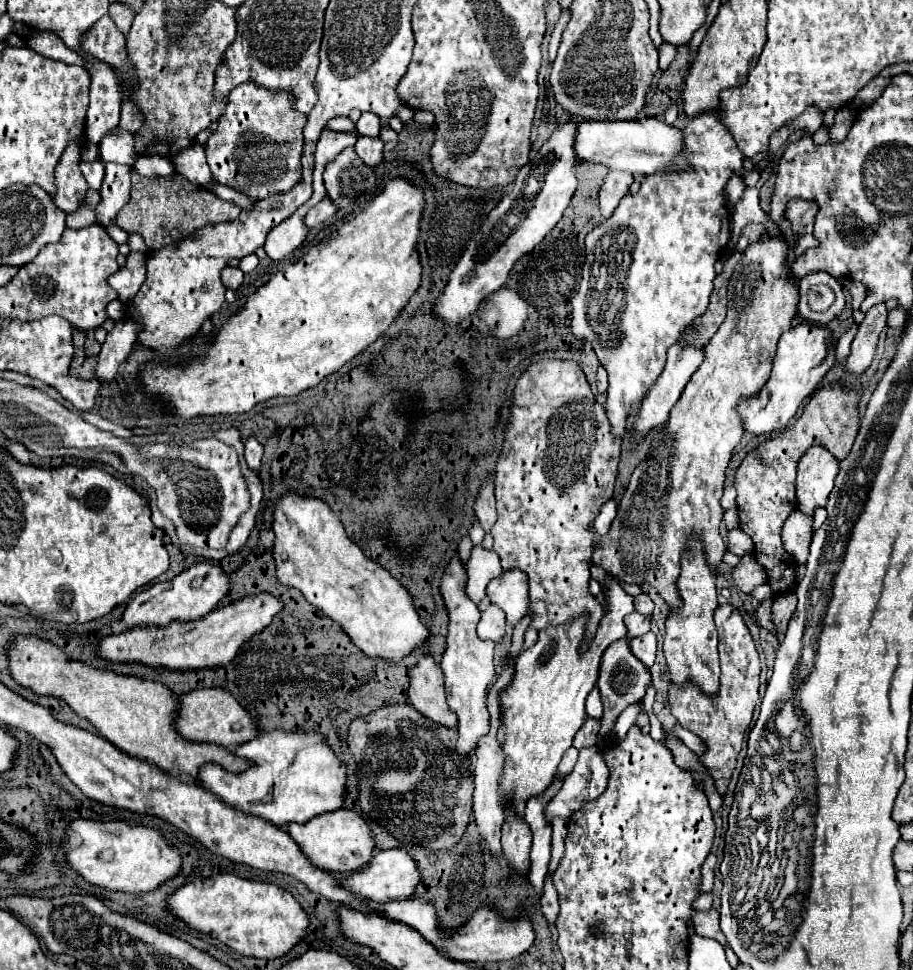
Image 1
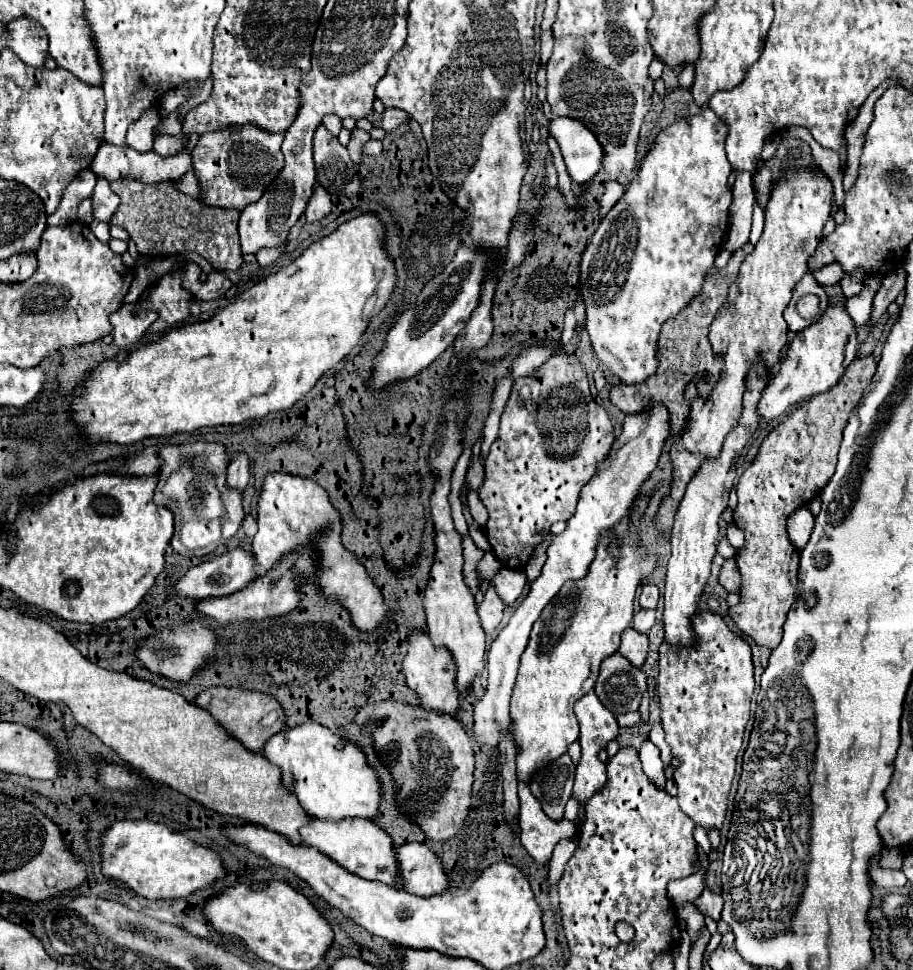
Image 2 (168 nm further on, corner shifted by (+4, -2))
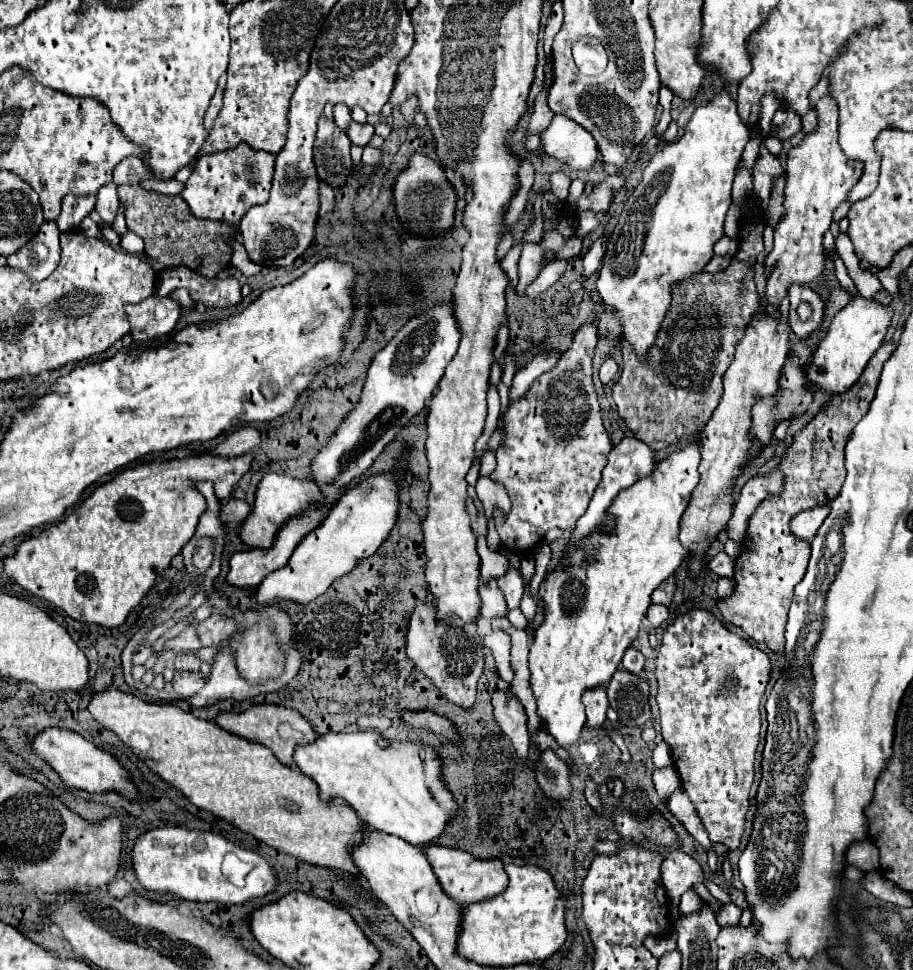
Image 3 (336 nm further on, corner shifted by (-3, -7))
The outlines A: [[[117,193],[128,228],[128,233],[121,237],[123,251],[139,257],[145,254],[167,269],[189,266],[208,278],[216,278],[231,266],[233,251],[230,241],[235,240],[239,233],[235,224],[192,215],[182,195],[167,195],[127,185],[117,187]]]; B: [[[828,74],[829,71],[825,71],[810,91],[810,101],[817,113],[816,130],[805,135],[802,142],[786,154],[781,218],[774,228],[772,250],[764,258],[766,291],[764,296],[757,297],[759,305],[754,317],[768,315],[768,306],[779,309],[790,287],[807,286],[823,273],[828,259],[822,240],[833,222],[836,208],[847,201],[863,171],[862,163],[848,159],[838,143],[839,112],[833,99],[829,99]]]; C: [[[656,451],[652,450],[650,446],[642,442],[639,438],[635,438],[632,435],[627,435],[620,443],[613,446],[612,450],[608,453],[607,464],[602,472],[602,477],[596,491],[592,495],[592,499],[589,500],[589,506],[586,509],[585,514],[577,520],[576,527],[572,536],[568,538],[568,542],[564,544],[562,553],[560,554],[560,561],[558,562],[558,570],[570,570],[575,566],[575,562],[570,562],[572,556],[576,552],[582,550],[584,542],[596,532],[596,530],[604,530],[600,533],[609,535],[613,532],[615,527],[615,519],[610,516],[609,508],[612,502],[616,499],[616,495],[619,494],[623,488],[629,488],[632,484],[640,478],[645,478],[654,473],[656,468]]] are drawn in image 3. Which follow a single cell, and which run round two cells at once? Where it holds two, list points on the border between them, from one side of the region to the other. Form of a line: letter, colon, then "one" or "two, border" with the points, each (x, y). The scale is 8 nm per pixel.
A: two, border (128, 231), (135, 233), (143, 242), (143, 251), (145, 253)
B: one
C: one

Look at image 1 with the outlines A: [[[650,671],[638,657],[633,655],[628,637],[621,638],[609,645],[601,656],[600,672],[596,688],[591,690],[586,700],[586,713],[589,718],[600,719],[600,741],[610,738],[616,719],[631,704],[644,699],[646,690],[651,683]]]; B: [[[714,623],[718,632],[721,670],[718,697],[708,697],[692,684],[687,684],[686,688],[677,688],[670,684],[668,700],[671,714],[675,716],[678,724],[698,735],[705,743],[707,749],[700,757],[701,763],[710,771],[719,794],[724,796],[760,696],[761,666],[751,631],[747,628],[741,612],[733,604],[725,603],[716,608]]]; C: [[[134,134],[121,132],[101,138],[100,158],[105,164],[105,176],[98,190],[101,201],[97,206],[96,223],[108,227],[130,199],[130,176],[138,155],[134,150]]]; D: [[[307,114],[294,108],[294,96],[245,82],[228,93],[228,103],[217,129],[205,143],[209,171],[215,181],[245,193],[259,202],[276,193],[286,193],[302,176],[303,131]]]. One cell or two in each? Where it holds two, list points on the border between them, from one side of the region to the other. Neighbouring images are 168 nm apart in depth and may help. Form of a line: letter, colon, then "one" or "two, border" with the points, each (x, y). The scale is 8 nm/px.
A: two, border (596, 688), (598, 689), (603, 707), (600, 719)
B: one
C: two, border (104, 162), (112, 161), (133, 166)
D: one

